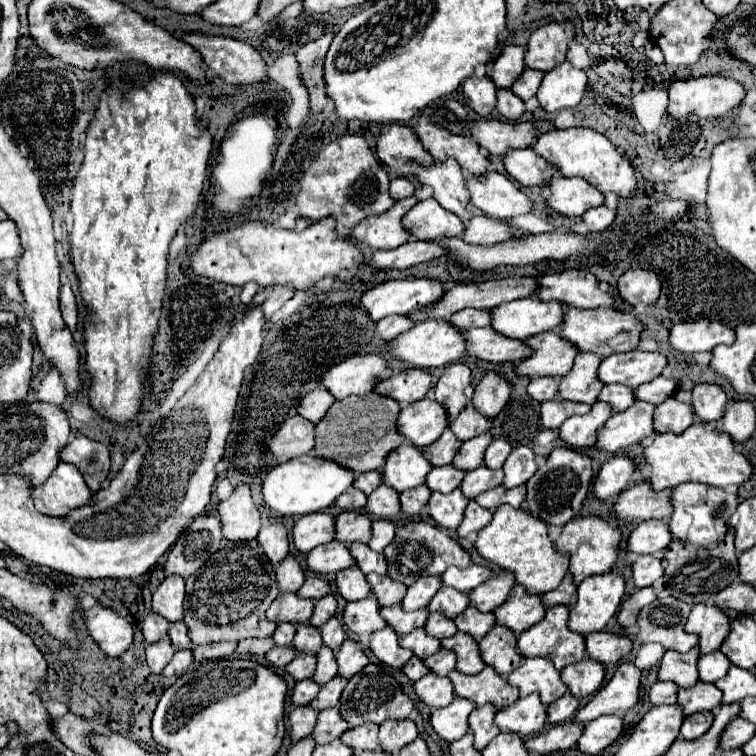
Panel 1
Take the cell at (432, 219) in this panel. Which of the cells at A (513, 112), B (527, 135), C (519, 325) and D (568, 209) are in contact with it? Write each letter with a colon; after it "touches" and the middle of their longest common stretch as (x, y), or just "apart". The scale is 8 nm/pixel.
A: apart
B: apart
C: apart
D: apart

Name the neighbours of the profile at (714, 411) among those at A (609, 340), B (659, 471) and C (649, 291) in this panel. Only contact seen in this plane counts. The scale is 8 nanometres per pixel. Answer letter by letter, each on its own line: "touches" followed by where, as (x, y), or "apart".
A: apart
B: touches (704, 422)
C: apart

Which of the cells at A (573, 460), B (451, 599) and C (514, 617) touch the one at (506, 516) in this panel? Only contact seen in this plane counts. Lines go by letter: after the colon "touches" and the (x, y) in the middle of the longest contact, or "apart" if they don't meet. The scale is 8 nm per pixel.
A: touches (536, 515)
B: apart
C: touches (526, 589)

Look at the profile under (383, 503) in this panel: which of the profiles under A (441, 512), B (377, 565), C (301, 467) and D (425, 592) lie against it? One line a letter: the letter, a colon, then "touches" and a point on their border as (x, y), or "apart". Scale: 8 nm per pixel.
A: apart
B: apart
C: apart
D: apart

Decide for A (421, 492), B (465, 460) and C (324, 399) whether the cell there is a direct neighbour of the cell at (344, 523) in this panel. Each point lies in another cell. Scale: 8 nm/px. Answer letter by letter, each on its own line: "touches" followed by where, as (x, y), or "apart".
A: apart
B: apart
C: apart

